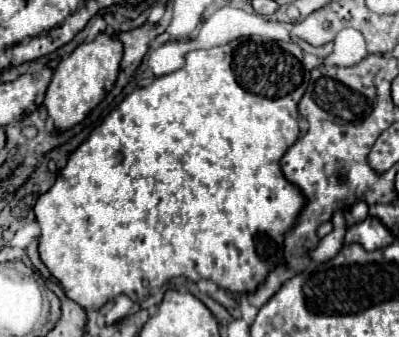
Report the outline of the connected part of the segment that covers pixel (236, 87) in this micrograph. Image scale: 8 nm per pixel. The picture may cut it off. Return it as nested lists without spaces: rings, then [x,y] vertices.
[[[245,40],[229,42],[209,50],[193,50],[187,54],[187,62],[181,70],[155,78],[151,86],[133,90],[123,102],[121,108],[113,110],[99,128],[71,154],[67,166],[59,172],[55,184],[37,200],[35,216],[41,226],[39,254],[49,272],[61,282],[67,298],[77,302],[85,310],[99,310],[109,300],[119,294],[127,294],[131,300],[139,302],[153,288],[161,288],[171,278],[185,276],[191,282],[211,280],[219,288],[225,288],[233,294],[255,292],[271,270],[283,264],[283,242],[285,234],[295,226],[303,206],[305,196],[301,190],[291,184],[279,166],[279,160],[289,146],[299,138],[297,126],[297,104],[303,98],[309,86],[309,72],[303,68],[303,52],[293,42],[275,42],[275,40]]]

